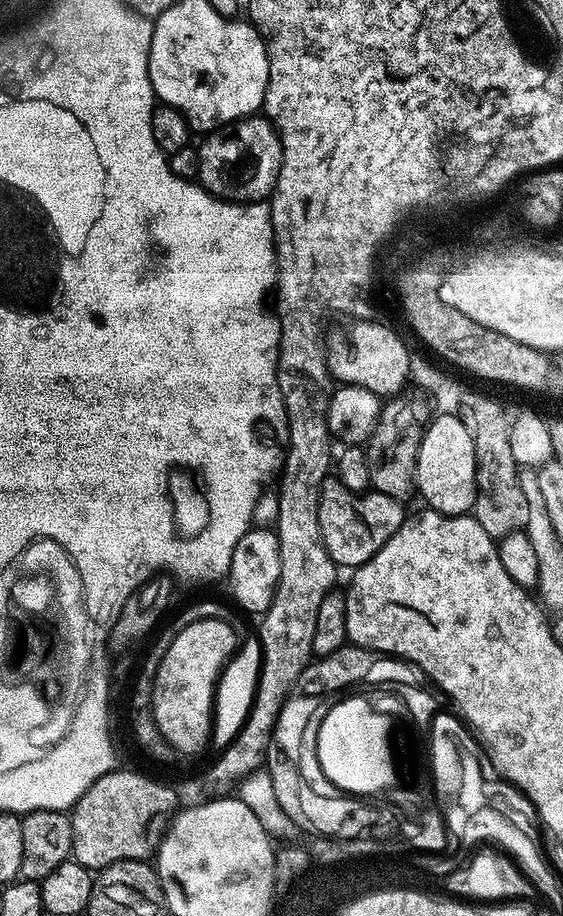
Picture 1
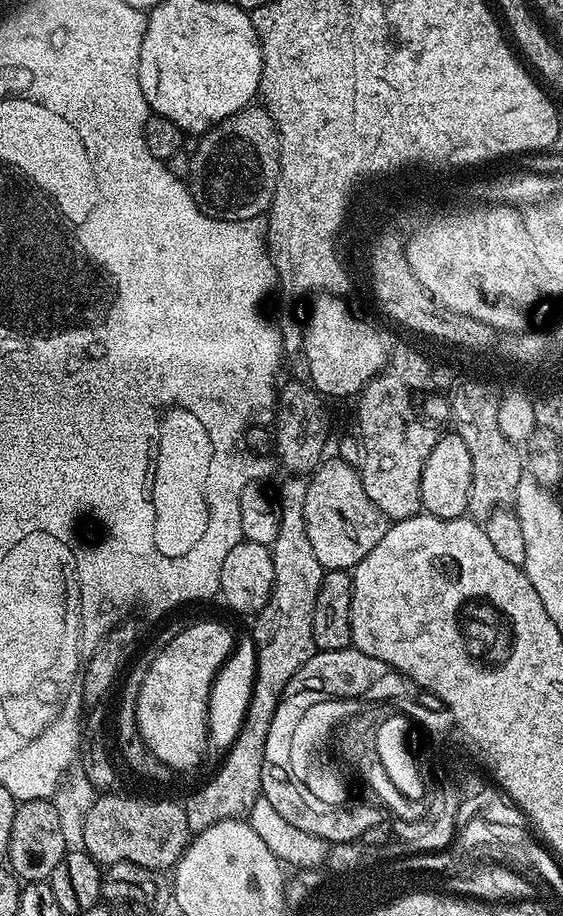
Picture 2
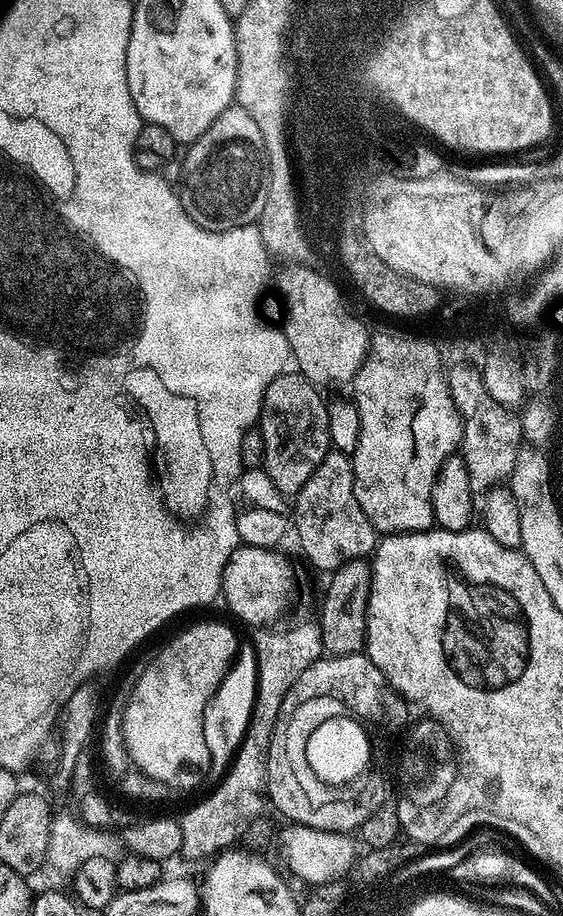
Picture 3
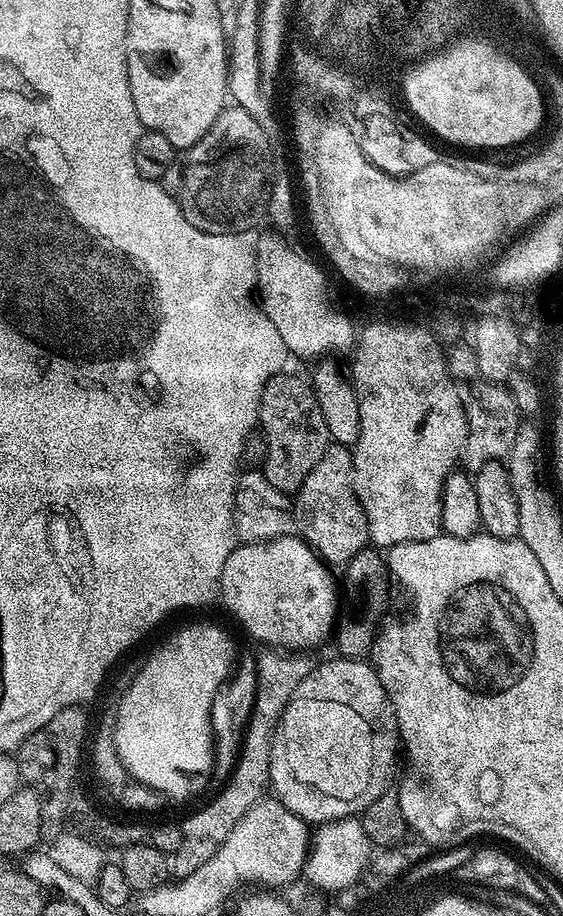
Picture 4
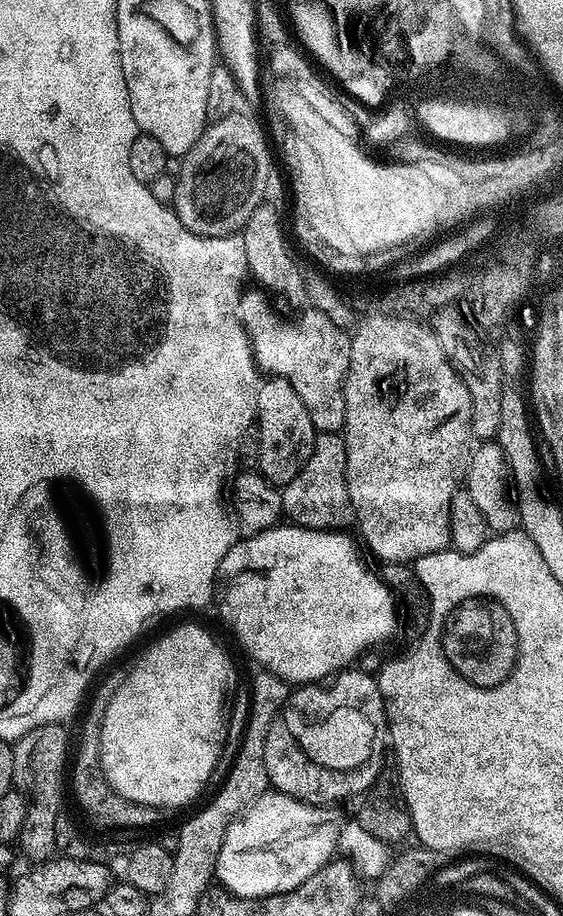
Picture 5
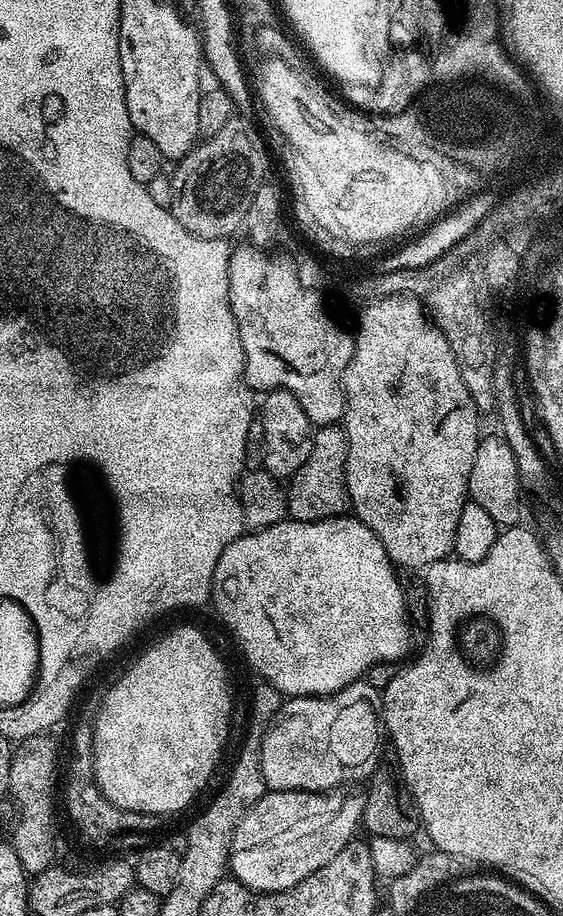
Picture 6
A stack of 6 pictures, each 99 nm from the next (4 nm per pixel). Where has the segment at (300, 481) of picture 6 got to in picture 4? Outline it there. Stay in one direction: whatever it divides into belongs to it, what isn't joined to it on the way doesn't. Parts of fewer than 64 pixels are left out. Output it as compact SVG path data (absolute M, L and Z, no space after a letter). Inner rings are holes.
M329 443L326 454L318 458L318 466L306 474L306 482L294 493L294 528L329 566L346 565L354 554L369 547L368 523L356 497L349 445Z

